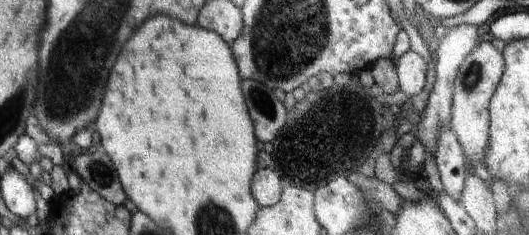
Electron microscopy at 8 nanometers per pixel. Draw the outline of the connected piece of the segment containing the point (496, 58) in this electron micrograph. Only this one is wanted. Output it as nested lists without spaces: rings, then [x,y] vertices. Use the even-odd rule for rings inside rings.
[[[481,41],[478,47],[464,59],[464,63],[458,70],[458,75],[453,83],[452,94],[452,119],[450,119],[450,128],[455,133],[456,139],[458,139],[458,145],[464,153],[464,161],[466,168],[475,170],[478,165],[486,167],[486,153],[488,153],[488,147],[490,147],[490,133],[488,133],[490,125],[490,107],[491,97],[494,95],[496,88],[502,75],[504,75],[505,61],[504,53],[498,50],[492,43],[492,41]]]

